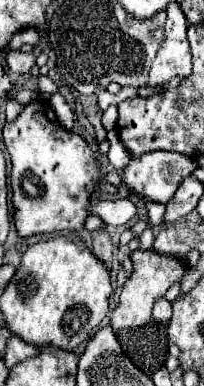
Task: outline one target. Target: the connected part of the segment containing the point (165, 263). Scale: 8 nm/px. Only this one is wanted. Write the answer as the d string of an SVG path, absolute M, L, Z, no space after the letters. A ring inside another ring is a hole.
M136 250L132 254L132 262L134 262L134 272L132 276L128 278L128 282L124 284L124 290L120 294L120 302L118 306L112 310L110 314L110 326L112 330L120 330L120 328L136 328L136 326L144 326L150 322L152 318L152 306L154 306L154 300L164 296L166 290L174 284L174 282L180 282L186 266L182 260L178 258L172 258L168 254L158 254L154 250L148 250L148 252L140 252Z

